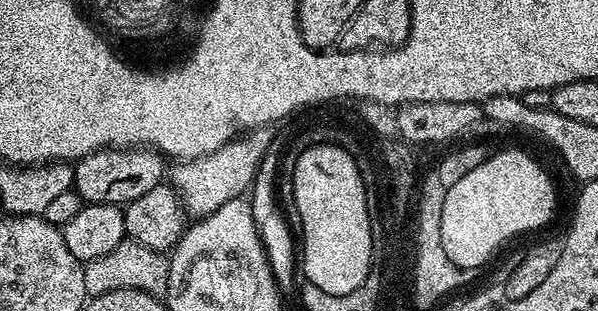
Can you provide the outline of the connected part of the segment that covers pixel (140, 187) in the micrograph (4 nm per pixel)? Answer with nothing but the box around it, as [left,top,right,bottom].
[72,146,167,206]

